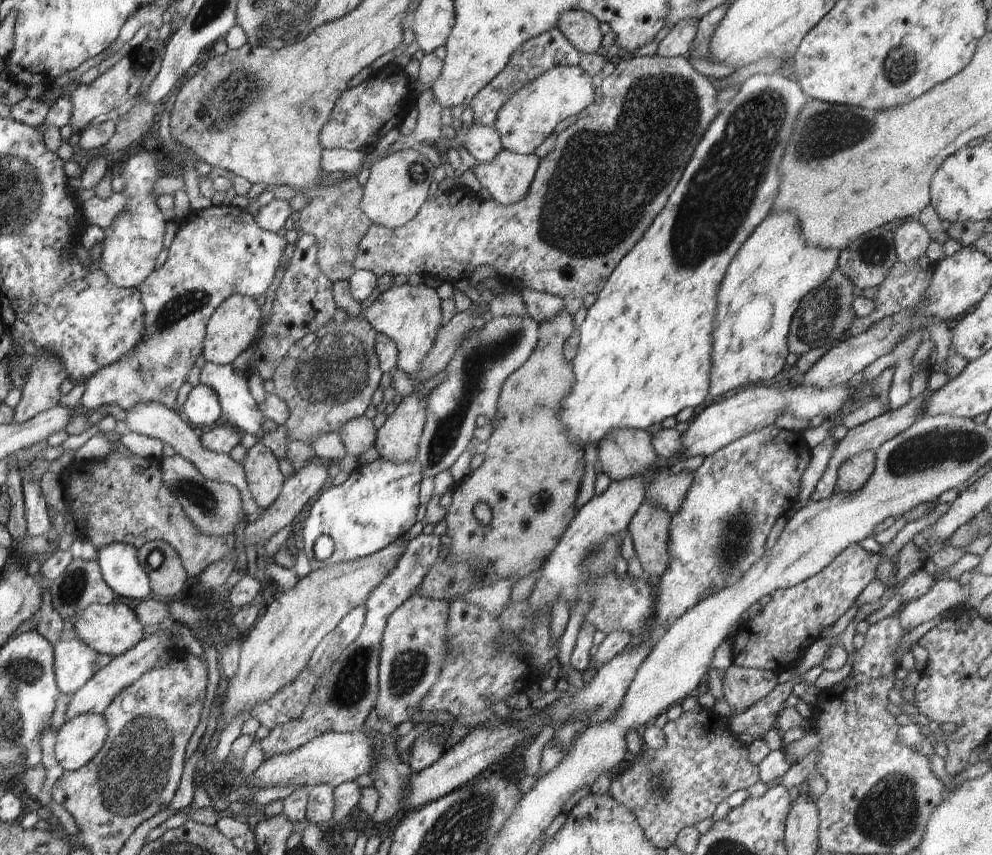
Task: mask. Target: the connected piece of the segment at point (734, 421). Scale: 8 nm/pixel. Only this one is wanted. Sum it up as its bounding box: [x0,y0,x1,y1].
[681,382,851,459]

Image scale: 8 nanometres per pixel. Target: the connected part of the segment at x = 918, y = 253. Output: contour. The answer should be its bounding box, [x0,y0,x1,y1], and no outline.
[893,220,931,264]

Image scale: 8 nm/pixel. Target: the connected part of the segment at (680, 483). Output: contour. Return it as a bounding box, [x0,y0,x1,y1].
[597,429,693,516]

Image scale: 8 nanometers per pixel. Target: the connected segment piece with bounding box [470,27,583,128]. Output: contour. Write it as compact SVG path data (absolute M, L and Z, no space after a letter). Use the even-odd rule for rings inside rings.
M556 27L523 42L512 53L504 70L497 74L482 90L479 90L471 100L474 122L493 128L498 111L511 94L517 93L517 90L522 89L527 82L533 81L533 78L535 79L539 74L545 73L555 66L578 65L582 55Z

